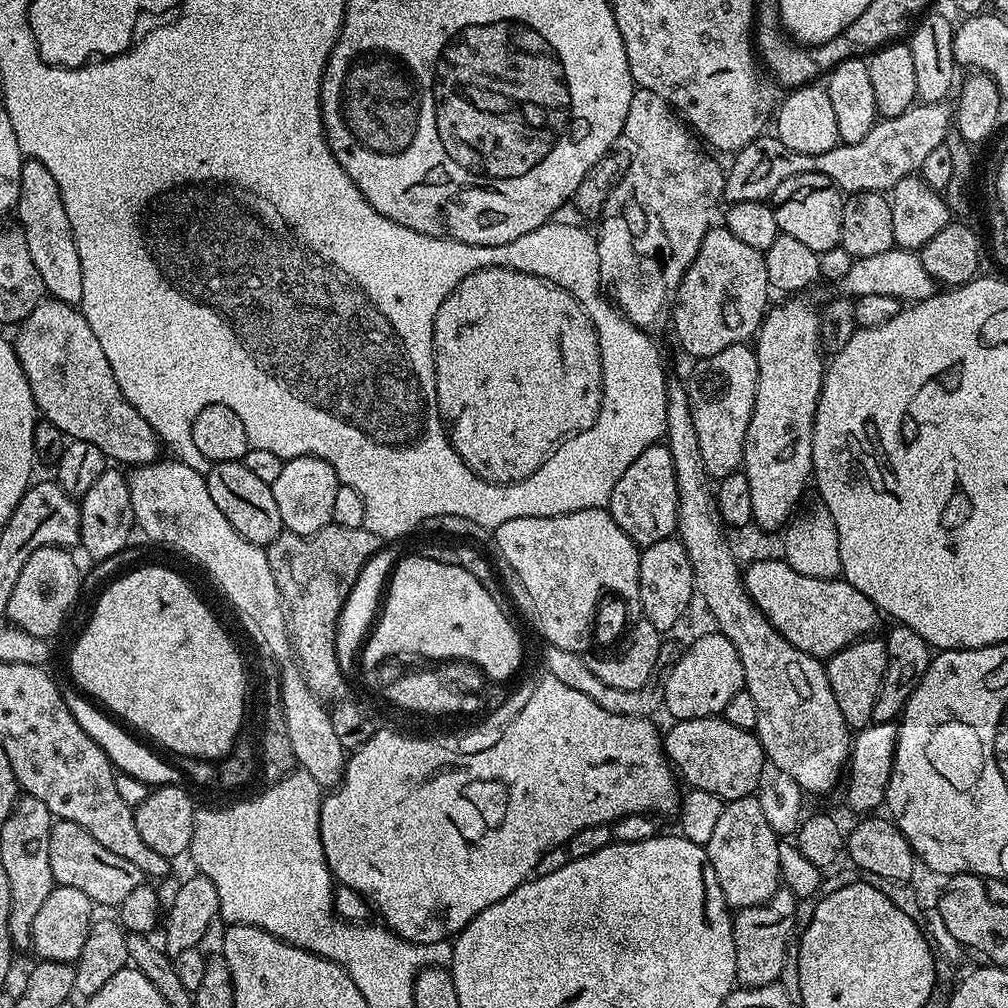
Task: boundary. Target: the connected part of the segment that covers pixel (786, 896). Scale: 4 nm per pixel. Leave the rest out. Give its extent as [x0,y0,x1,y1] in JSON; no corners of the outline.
[733,890,796,988]

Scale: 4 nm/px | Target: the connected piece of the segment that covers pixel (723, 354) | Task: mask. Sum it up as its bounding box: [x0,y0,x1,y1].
[686,343,758,478]

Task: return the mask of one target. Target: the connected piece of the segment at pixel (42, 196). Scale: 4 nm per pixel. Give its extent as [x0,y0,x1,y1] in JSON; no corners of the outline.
[14,158,82,306]

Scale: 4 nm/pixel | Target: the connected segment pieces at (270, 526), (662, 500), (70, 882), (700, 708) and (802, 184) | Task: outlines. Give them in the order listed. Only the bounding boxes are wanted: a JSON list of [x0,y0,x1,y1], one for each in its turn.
[[204,460,285,546],[606,443,678,546],[50,820,142,909],[663,630,744,721],[770,172,845,253]]

